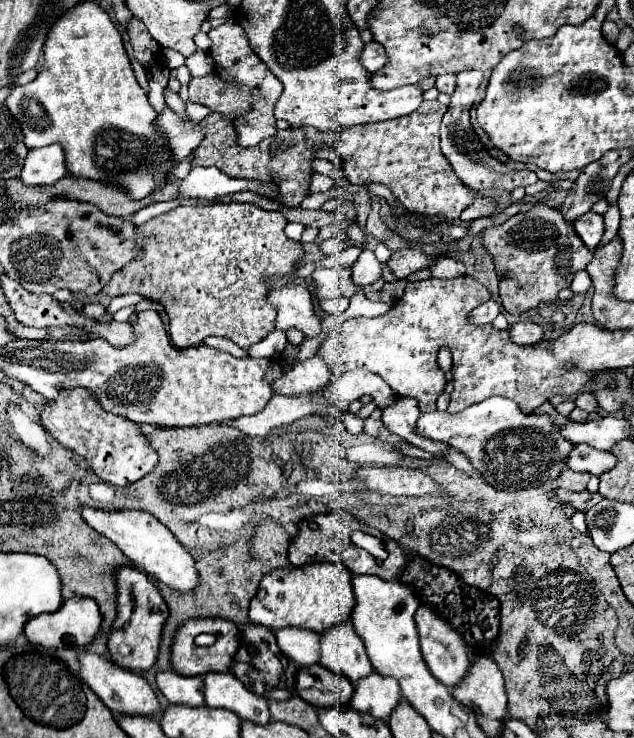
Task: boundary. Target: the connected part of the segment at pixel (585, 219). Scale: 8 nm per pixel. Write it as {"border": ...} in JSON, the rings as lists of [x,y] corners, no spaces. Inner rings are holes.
{"border":[[[587,212],[579,220],[575,220],[573,226],[575,226],[577,234],[581,236],[581,240],[585,242],[585,246],[589,250],[595,250],[601,236],[603,236],[603,220],[601,220],[601,216],[597,216],[593,212]]]}

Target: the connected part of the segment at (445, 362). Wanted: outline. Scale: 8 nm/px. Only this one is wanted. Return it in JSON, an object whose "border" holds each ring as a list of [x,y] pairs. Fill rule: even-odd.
{"border":[[[442,347],[437,356],[437,362],[439,367],[445,372],[447,381],[452,379],[451,367],[452,367],[452,356],[448,348]]]}

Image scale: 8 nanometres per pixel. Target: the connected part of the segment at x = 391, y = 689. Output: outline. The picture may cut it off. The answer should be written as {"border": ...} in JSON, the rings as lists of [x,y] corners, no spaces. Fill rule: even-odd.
{"border":[[[373,670],[369,676],[361,678],[353,686],[351,706],[357,712],[369,712],[373,718],[389,720],[389,716],[391,716],[393,708],[399,704],[399,700],[401,700],[399,682],[395,678],[381,676]]]}

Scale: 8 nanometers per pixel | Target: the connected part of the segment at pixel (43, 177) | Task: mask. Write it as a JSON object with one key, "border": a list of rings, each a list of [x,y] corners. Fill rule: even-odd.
{"border":[[[49,144],[43,148],[29,150],[21,172],[21,180],[27,186],[45,186],[57,182],[65,174],[67,168],[65,168],[63,148],[59,144]]]}

